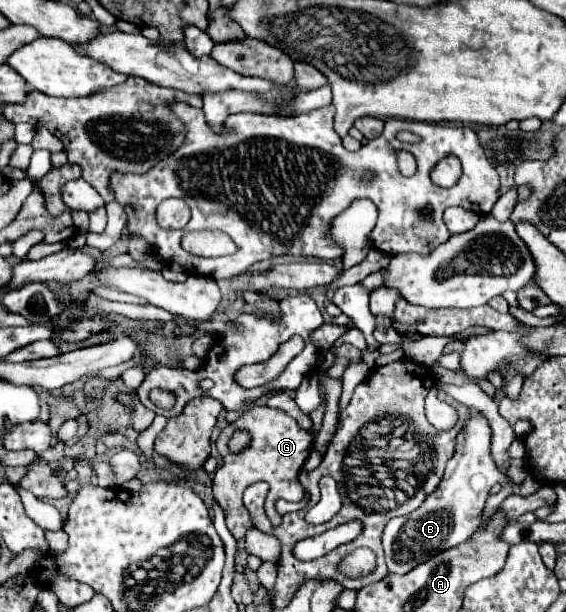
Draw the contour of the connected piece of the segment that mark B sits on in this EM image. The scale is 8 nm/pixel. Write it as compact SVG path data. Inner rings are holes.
M471 409L469 419L455 437L455 453L447 461L445 475L437 489L409 515L393 517L383 531L383 549L389 573L409 573L413 567L429 561L429 557L445 551L453 545L465 543L479 527L481 509L489 495L489 489L499 483L509 485L509 477L497 471L497 465L491 457L491 425L487 417Z

